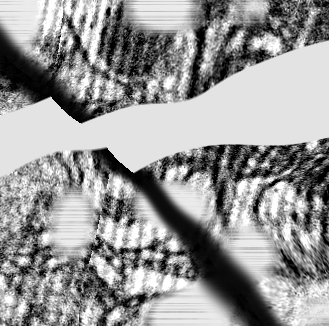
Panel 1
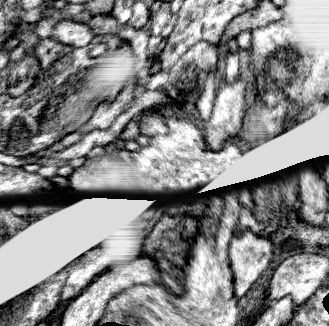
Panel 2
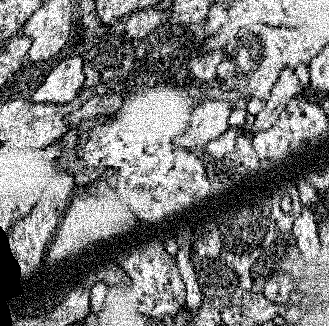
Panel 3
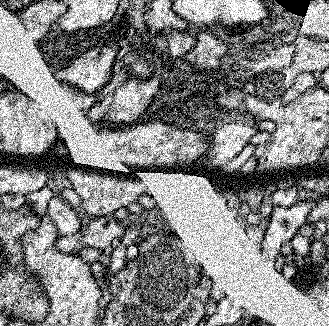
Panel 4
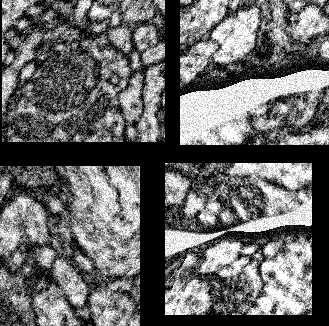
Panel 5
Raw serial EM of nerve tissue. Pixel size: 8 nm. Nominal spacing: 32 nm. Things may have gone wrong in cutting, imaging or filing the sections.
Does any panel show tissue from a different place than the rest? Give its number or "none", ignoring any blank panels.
1

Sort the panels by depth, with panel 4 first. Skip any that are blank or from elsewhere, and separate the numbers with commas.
4, 5, 3, 2

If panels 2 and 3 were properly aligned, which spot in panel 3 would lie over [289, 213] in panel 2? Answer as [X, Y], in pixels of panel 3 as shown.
[105, 33]

